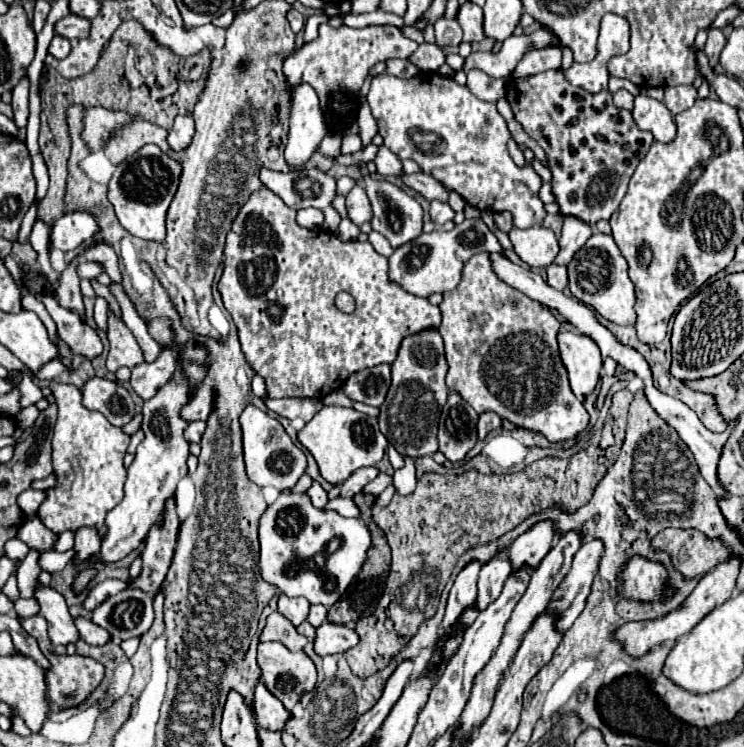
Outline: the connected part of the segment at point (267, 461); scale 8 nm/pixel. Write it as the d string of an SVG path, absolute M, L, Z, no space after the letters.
M247 405L247 409L241 415L241 427L243 427L243 449L249 479L259 487L271 485L279 491L293 489L307 469L307 459L305 453L291 441L283 425L265 411L261 411L259 407Z

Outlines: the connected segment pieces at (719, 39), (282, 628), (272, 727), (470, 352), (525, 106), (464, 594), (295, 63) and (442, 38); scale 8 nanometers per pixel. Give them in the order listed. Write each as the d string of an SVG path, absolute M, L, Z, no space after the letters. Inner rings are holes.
M709 29L709 37L707 37L707 43L705 43L703 53L707 55L709 65L711 65L713 69L715 69L717 63L719 63L719 53L723 51L725 43L727 43L727 41L725 41L723 31L719 31L719 29Z
M271 613L267 617L267 625L261 633L261 641L279 641L291 651L299 651L307 645L307 639L297 633L291 621L287 621L281 613Z
M257 683L255 687L255 699L253 699L253 711L257 725L269 731L281 731L291 717L289 711L283 707L283 703L267 691L263 683Z
M479 253L467 261L461 283L453 291L443 293L439 309L443 315L439 333L445 341L445 357L449 363L447 387L459 393L479 415L485 411L493 411L501 419L511 421L515 427L541 433L551 443L575 439L581 431L587 429L589 413L583 407L583 403L573 395L565 365L559 357L557 333L561 323L547 307L531 301L525 293L519 293L505 281L499 281L499 277L495 277L495 271L491 269L489 253ZM481 347L483 347L483 381L481 381Z
M543 71L525 79L511 79L507 89L507 101L515 113L515 119L523 125L525 133L533 137L549 155L549 169L553 173L551 187L561 207L561 213L575 215L591 227L595 227L599 219L609 219L619 207L623 195L627 193L627 185L635 167L647 155L653 143L651 133L641 131L635 125L631 111L615 107L609 91L591 95L579 87L573 87L561 71Z
M471 563L467 565L467 569L463 569L449 593L447 599L447 609L445 609L445 617L443 617L443 629L445 633L449 633L451 629L459 627L459 617L463 615L463 609L469 609L471 605L475 605L475 593L477 593L477 575L479 575L479 563Z
M329 23L319 25L319 37L303 43L289 55L285 55L283 61L283 75L287 79L287 91L293 93L297 85L309 83L317 97L319 107L327 115L333 115L331 119L331 131L341 133L345 125L355 121L359 107L367 101L365 95L357 95L361 91L361 85L369 73L369 69L379 63L393 57L407 59L415 53L419 45L415 41L409 41L401 29L397 27L365 27L365 29L353 29L353 27L331 27Z
M445 17L435 21L435 37L437 37L437 45L459 45L463 39L463 31L461 25L457 21L449 21Z

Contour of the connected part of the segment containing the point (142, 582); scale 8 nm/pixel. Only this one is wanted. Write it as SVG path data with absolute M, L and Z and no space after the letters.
M169 499L165 507L165 523L163 527L153 527L145 539L145 549L141 553L143 573L137 579L129 579L129 587L141 589L143 593L155 597L161 589L161 583L169 571L175 543L177 543L177 513L175 501Z

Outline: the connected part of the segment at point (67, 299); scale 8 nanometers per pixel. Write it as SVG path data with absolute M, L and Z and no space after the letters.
M73 259L67 265L67 269L61 273L61 281L55 287L55 293L57 293L57 303L63 309L77 313L81 321L85 321L85 305L83 305L83 295L79 291L79 277L75 271L77 265L79 265L79 259Z

